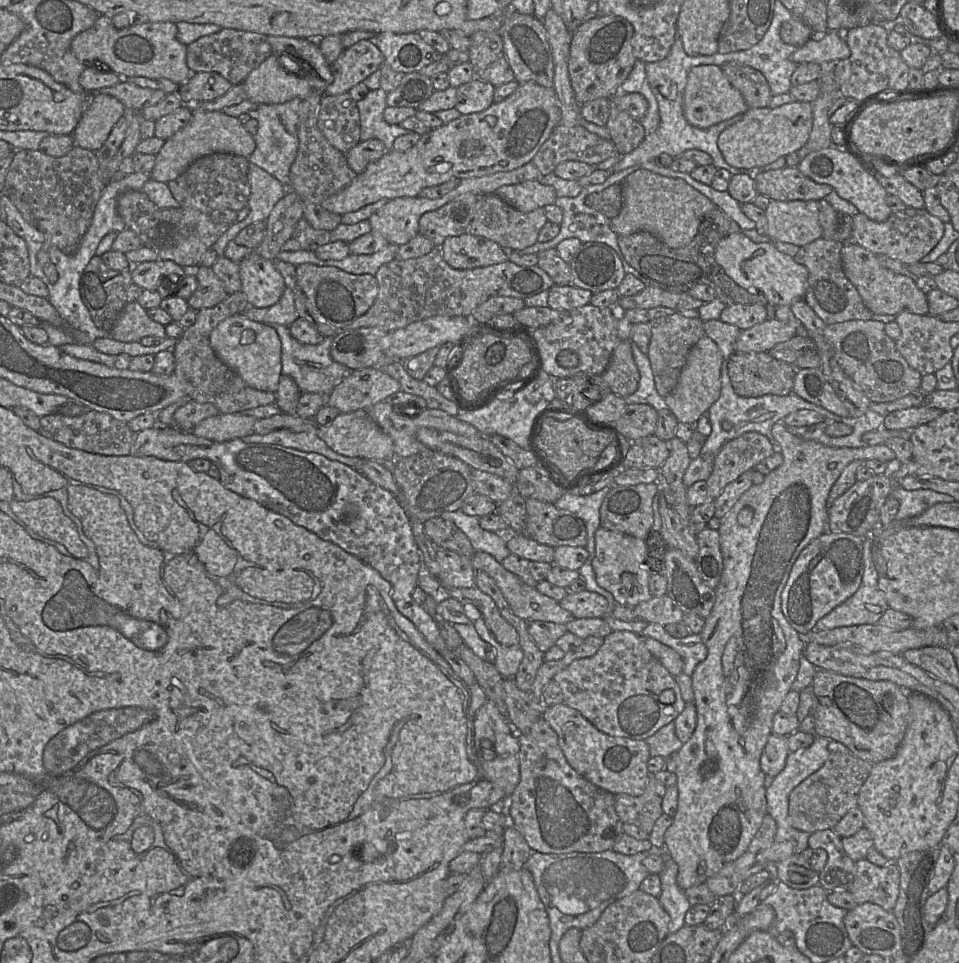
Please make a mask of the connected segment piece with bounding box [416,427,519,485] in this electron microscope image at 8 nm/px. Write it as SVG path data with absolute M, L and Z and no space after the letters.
M422 427L417 430L416 438L429 450L453 456L465 462L472 470L489 472L515 485L519 469L502 454L489 437L466 437Z

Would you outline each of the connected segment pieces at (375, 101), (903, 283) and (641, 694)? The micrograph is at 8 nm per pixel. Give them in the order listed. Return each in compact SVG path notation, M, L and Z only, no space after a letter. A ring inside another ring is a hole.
M382 88L370 90L357 102L360 115L360 140L381 140L387 150L393 149L395 139L409 131L398 124L389 124L384 119L387 107L387 92Z
M844 244L841 249L842 267L846 277L855 286L865 306L874 314L898 315L909 311L929 314L926 294L908 276L893 272L879 263L875 254L858 244Z
M626 630L612 631L604 637L595 655L574 660L558 672L553 680L561 687L563 703L578 710L600 731L616 737L645 740L675 721L686 705L674 676L650 653L642 637Z

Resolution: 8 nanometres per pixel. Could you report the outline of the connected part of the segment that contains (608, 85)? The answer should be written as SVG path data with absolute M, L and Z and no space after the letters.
M591 14L572 34L568 71L574 96L580 105L598 98L611 99L620 93L621 85L627 79L637 60L631 45L633 33L631 23L622 17Z

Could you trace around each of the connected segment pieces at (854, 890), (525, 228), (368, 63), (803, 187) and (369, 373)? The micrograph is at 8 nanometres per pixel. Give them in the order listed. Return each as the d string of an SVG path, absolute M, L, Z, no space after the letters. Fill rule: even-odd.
M865 858L855 862L855 867L850 892L856 903L872 903L886 911L893 911L900 889L900 871L896 862L878 866Z
M483 194L475 205L472 221L467 226L466 233L485 237L498 243L501 247L522 250L538 242L538 235L548 221L544 208L537 208L531 212L521 212L496 194Z
M363 39L346 48L331 64L333 82L326 88L326 95L339 95L349 90L381 68L384 56L369 39Z
M789 166L761 172L754 183L759 194L779 201L820 201L833 191L829 184L817 183Z
M362 368L349 373L327 396L327 405L340 413L368 410L388 396L401 391L394 378L377 368Z

